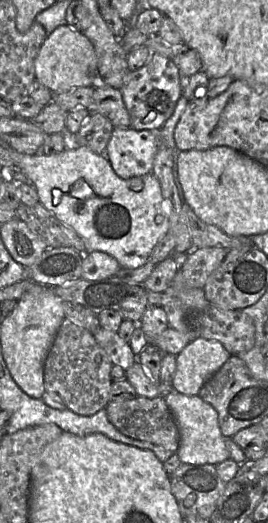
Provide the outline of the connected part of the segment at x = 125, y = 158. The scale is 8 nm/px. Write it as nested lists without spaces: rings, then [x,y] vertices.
[[[115,127],[104,154],[114,172],[123,179],[129,179],[153,171],[158,147],[156,132]]]

